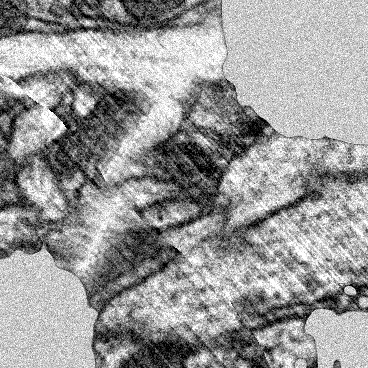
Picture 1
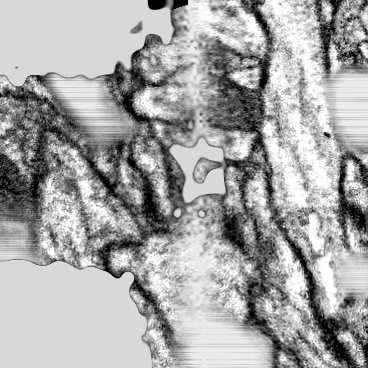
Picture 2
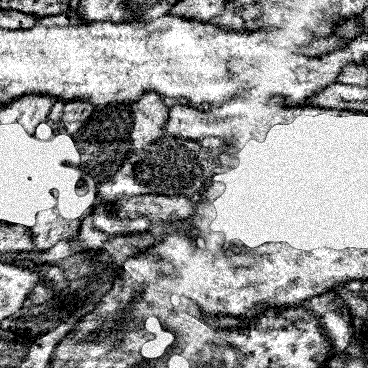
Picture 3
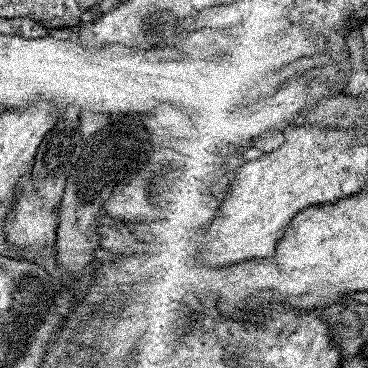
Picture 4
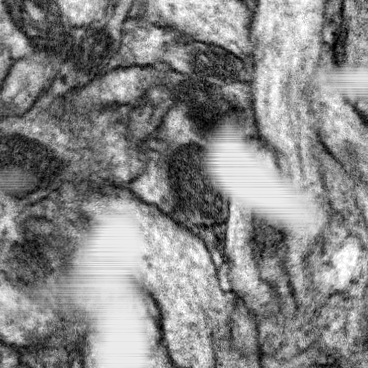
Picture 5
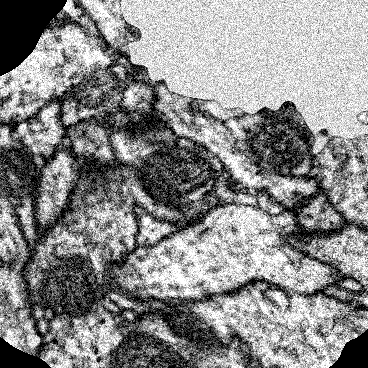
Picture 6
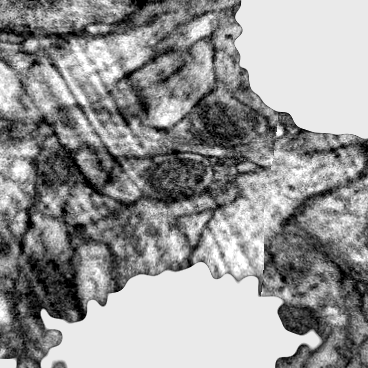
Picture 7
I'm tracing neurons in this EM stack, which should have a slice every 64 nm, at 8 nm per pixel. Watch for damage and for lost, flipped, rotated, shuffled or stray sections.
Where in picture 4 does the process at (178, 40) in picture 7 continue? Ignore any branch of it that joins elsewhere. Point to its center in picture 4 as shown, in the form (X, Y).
(221, 18)

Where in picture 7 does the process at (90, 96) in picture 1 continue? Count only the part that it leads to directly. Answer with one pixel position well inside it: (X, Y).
(93, 169)

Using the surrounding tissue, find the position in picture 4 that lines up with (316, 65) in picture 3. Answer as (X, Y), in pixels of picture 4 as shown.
(328, 74)

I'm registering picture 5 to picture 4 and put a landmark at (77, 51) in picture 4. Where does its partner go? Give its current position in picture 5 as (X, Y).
(314, 78)

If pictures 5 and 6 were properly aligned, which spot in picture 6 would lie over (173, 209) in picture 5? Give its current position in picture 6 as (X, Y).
(177, 220)

